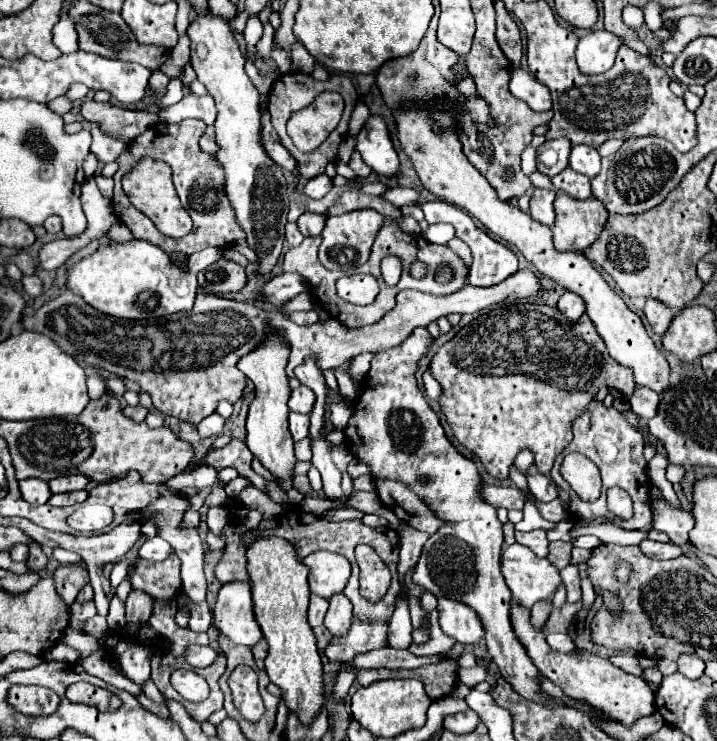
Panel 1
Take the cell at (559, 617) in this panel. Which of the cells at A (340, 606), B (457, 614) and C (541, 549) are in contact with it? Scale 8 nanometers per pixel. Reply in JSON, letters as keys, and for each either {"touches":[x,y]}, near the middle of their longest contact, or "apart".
{"A":"apart","B":"apart","C":"apart"}

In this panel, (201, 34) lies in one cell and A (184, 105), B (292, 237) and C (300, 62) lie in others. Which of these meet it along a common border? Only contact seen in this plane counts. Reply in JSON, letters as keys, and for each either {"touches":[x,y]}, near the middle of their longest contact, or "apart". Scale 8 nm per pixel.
{"A":{"touches":[214,106]},"B":{"touches":[284,231]},"C":"apart"}

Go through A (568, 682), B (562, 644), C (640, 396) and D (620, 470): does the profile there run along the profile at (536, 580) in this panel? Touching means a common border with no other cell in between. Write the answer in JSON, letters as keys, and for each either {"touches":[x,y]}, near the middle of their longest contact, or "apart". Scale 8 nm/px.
{"A":{"touches":[521,604]},"B":"apart","C":"apart","D":"apart"}

